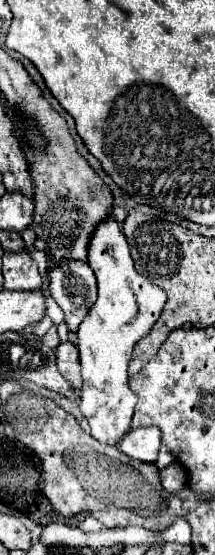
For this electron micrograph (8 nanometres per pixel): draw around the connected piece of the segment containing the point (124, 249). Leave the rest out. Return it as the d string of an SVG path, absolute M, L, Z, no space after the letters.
M114 218L96 226L88 248L88 264L98 278L98 300L76 332L84 378L80 410L88 418L92 438L108 446L118 446L124 434L130 432L136 406L136 394L128 386L128 360L134 344L160 318L166 294L136 270L126 236Z

